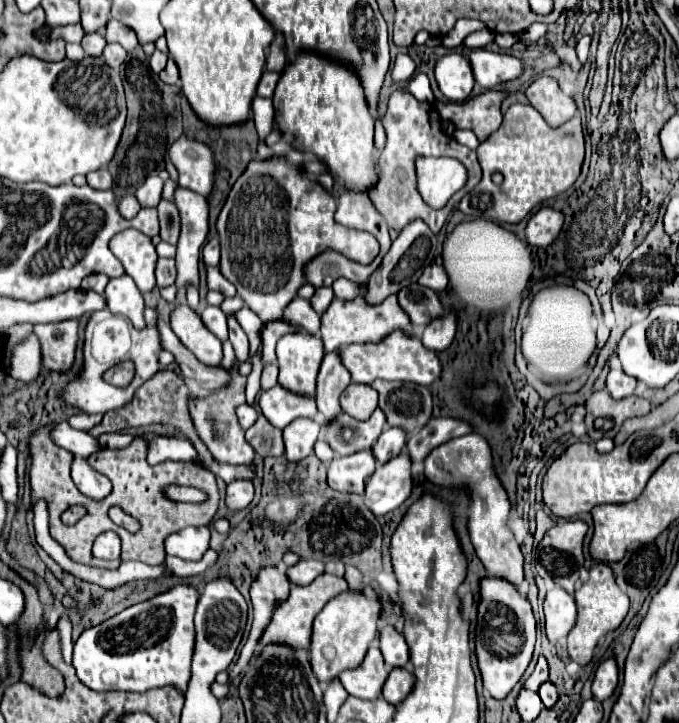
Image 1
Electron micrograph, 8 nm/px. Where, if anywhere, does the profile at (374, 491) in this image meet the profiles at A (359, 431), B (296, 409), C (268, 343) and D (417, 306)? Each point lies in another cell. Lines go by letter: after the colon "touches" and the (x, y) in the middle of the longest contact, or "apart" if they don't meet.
A: apart
B: apart
C: apart
D: apart

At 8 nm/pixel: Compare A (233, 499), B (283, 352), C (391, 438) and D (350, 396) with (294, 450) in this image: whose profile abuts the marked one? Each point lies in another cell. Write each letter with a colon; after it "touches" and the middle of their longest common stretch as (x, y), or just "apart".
A: apart
B: apart
C: apart
D: apart

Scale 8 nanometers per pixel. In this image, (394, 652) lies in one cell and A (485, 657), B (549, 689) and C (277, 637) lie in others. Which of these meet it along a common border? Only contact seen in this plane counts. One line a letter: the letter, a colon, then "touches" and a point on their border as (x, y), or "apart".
A: apart
B: apart
C: apart

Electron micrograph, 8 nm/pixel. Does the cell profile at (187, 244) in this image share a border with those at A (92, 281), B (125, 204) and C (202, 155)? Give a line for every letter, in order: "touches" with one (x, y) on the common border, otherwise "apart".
A: apart
B: apart
C: touches (192, 190)

